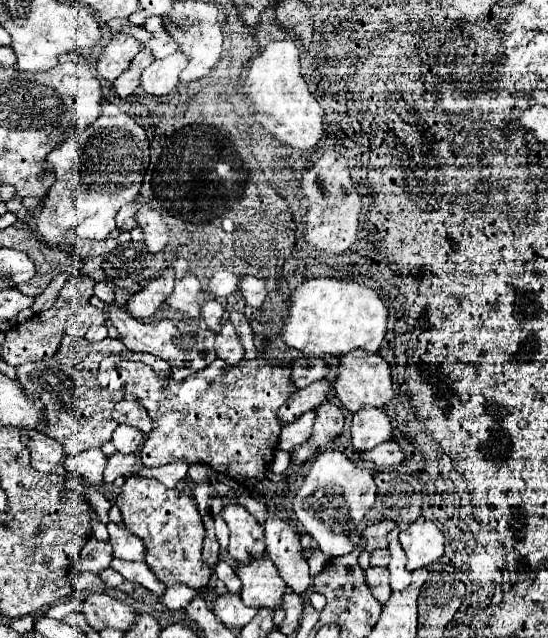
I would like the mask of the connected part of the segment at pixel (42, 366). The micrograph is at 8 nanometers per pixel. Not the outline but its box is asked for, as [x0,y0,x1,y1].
[17,335,169,455]

